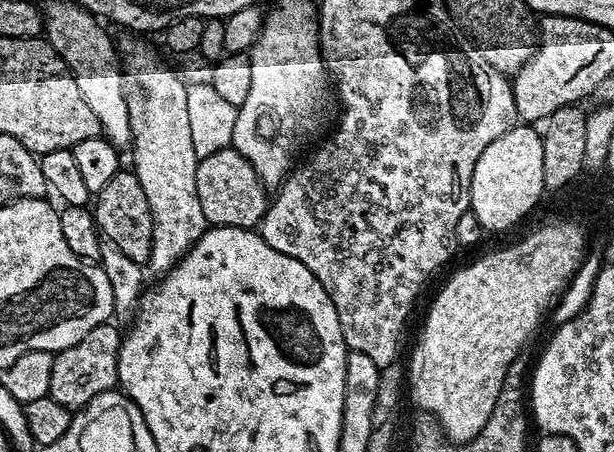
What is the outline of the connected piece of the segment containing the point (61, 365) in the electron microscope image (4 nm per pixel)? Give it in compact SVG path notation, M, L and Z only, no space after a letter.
M114 323L92 327L80 343L72 343L72 347L54 354L50 397L56 399L56 403L64 403L64 407L77 411L96 399L96 395L111 392L118 385L118 356L123 334L120 329L118 333L117 327Z

